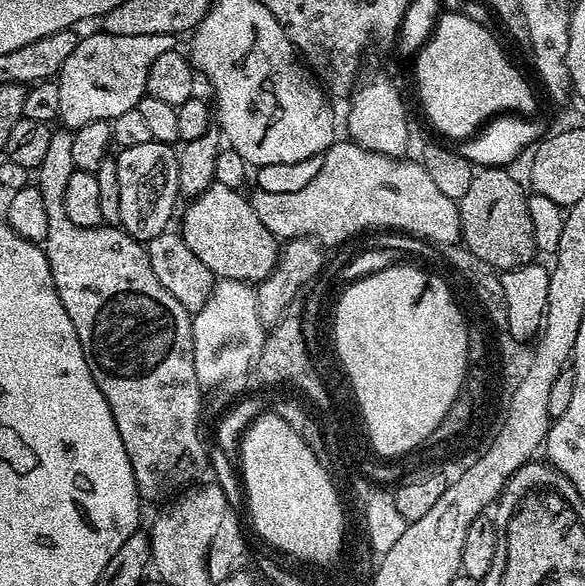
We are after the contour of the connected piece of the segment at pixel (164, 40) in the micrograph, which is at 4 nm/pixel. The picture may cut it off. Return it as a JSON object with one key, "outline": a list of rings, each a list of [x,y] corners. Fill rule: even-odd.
{"outline":[[[96,30],[76,43],[73,54],[65,58],[65,66],[61,66],[57,77],[61,94],[61,110],[59,120],[62,127],[74,130],[89,122],[116,120],[125,110],[139,107],[139,100],[147,90],[149,66],[161,54],[172,51],[176,47],[176,37],[165,34],[133,34],[133,38],[125,38],[121,34],[109,34]]]}

